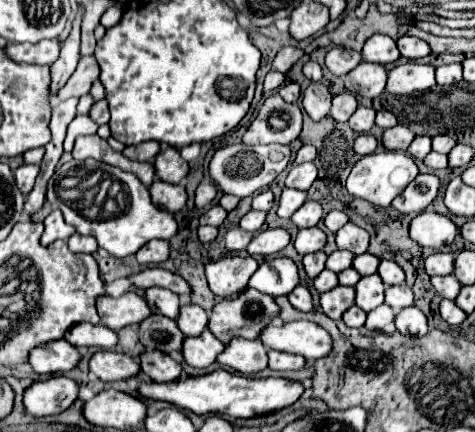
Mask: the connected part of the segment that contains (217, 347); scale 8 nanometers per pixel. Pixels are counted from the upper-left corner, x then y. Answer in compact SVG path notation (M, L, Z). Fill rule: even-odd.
M206 328L202 336L196 338L186 338L182 346L182 356L184 360L194 366L194 368L208 368L210 364L216 362L216 356L224 350L226 346L212 336L212 332Z

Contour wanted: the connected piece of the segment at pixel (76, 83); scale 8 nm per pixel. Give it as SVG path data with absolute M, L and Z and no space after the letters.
M84 56L80 60L80 64L76 66L74 74L70 76L70 80L66 82L66 86L58 92L58 98L66 100L66 98L72 98L72 96L80 98L82 94L88 94L92 82L98 76L100 76L100 68L96 64L96 58L94 56Z

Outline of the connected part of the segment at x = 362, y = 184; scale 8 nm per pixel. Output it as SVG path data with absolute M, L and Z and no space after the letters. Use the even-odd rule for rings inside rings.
M384 150L384 152L376 152L376 154L368 154L362 160L358 160L346 180L346 188L352 196L368 200L374 206L390 206L392 200L408 186L408 182L412 182L418 176L418 166L414 162L412 156L408 156L408 152L392 152L392 150Z

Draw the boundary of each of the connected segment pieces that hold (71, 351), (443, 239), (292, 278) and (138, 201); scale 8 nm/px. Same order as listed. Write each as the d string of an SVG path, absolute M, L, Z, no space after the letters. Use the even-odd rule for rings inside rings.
M54 340L30 352L30 364L38 374L62 374L80 362L80 352L68 340Z
M432 210L418 214L410 222L410 238L426 248L438 250L446 244L452 244L456 234L458 234L456 224L450 218Z
M274 258L260 264L260 268L252 274L248 286L268 294L272 298L276 296L288 296L300 282L298 268L290 258Z
M70 160L60 166L48 182L46 198L62 210L64 220L72 224L78 234L94 236L98 246L114 258L136 254L150 240L170 240L178 232L176 218L152 204L150 192L138 176L98 160Z

